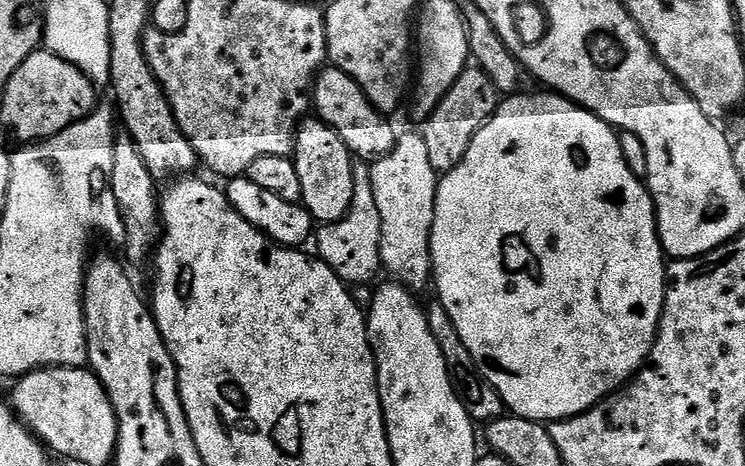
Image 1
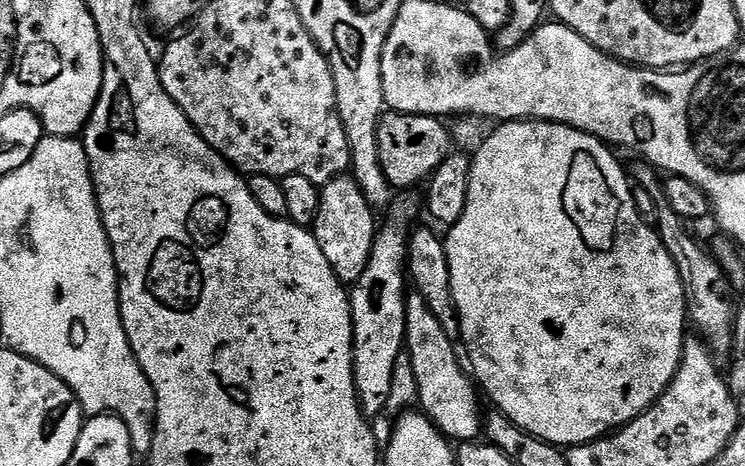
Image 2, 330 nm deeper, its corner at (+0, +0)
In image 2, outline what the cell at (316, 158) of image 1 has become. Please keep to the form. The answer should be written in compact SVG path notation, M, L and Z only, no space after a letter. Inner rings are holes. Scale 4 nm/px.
M351 175L336 176L320 188L320 209L314 235L318 246L322 246L322 254L326 254L326 262L330 262L334 274L345 286L355 284L358 278L362 278L362 270L366 270L378 231L376 216L377 213L368 205L366 196Z

